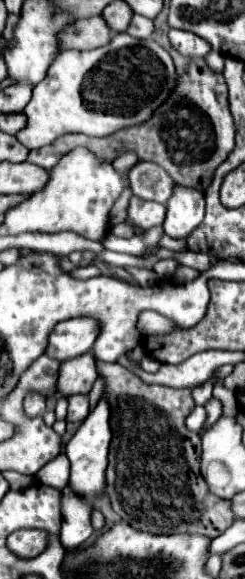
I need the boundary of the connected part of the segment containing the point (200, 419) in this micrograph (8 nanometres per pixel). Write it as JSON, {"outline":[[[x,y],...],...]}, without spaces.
{"outline":[[[196,406],[194,412],[186,418],[186,426],[192,432],[200,432],[204,428],[204,422],[206,422],[206,410],[202,406]]]}

